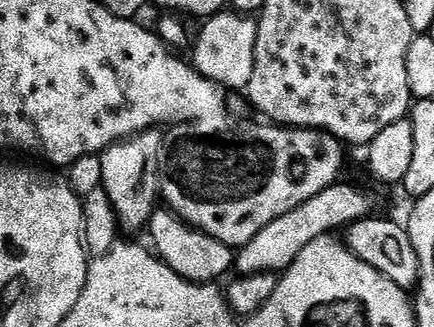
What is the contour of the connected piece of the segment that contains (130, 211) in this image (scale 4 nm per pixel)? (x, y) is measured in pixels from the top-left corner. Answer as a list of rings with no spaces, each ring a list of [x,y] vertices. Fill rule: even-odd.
[[[160,129],[145,130],[142,134],[134,134],[133,137],[116,142],[100,155],[103,164],[103,180],[101,189],[107,192],[111,204],[117,213],[117,225],[122,231],[141,230],[148,227],[153,211],[159,206],[159,191],[161,188],[161,156],[163,153],[163,142],[161,146]]]

